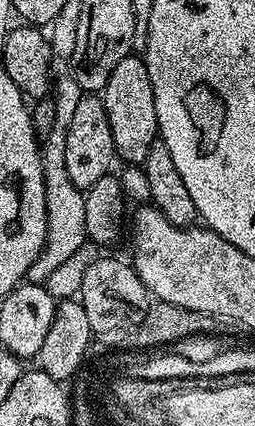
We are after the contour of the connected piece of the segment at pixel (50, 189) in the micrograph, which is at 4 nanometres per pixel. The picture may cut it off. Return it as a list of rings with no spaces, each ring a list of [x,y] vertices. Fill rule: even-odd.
[[[52,122],[51,132],[42,141],[41,163],[44,166],[44,200],[47,203],[48,235],[45,237],[45,249],[28,269],[26,281],[37,285],[51,276],[51,272],[59,268],[67,258],[87,240],[85,224],[85,195],[84,191],[75,188],[67,175],[67,126],[61,126],[61,122]]]

